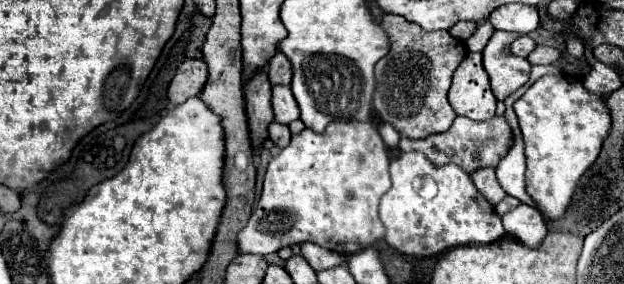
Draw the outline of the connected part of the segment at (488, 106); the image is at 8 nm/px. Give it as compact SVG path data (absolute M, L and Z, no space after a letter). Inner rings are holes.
M469 53L455 71L449 89L449 103L457 115L469 119L489 119L495 115L495 95L489 89L487 73L481 65L481 53Z

